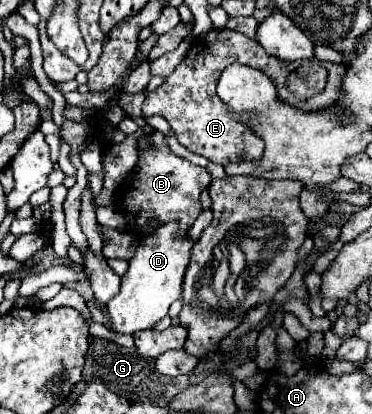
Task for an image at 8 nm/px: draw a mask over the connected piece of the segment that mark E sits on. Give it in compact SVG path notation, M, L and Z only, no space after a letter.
M224 28L224 30L210 30L208 34L192 40L190 52L184 58L184 62L172 72L172 76L168 76L164 80L162 86L158 86L150 94L146 94L146 100L142 104L144 114L146 116L152 116L152 114L164 116L168 120L176 140L186 150L200 154L200 156L208 158L210 162L224 166L228 162L258 160L262 156L264 142L258 140L258 136L254 136L252 130L248 130L240 122L238 114L224 108L222 100L216 94L220 72L234 62L262 70L276 84L276 90L280 92L280 96L296 108L310 110L310 112L312 110L324 110L324 108L336 104L338 98L342 98L338 88L340 88L340 76L346 72L344 64L336 66L336 64L330 64L330 62L322 62L322 66L328 72L328 78L326 78L326 86L320 94L316 94L316 96L312 96L304 102L296 100L296 98L286 98L286 94L284 94L286 92L286 72L296 70L296 64L286 64L286 62L280 62L278 58L270 58L256 40L252 40L252 38L248 38L240 32L232 32L232 30Z

